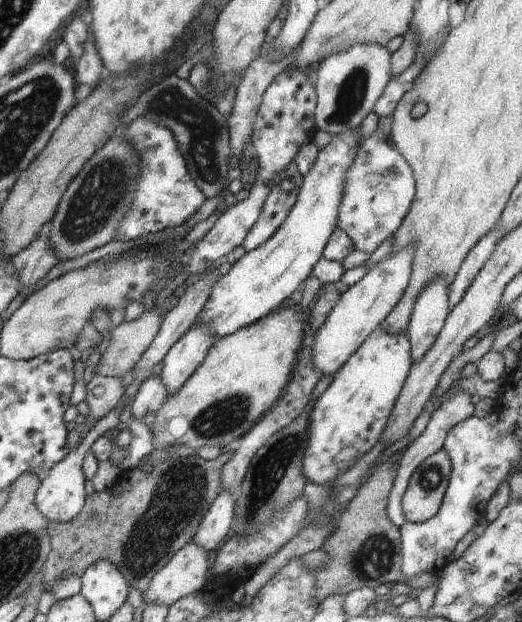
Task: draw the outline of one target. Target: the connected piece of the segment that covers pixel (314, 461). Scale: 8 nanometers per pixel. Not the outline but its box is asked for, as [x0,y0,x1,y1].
[302,325,413,484]

